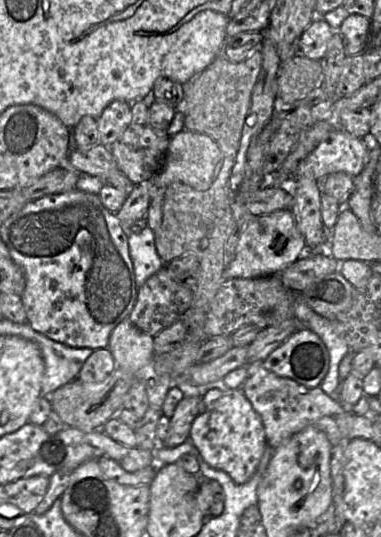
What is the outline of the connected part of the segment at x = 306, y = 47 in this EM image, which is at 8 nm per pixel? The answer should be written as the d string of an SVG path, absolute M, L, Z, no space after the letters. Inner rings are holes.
M316 17L302 33L298 53L313 60L322 59L334 31L322 17Z

